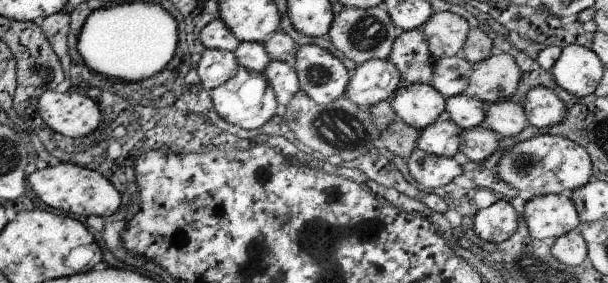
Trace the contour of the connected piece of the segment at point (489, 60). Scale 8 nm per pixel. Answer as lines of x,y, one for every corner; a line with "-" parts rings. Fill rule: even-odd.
494,52
470,66
463,93
486,104
509,100
517,90
521,77
522,72
512,56

